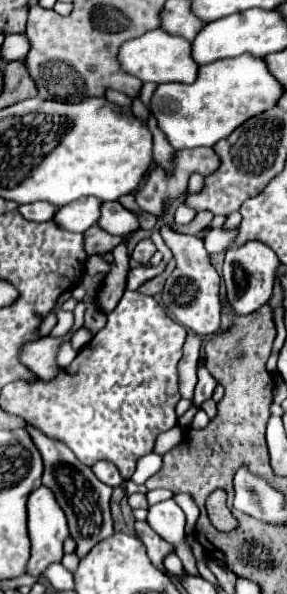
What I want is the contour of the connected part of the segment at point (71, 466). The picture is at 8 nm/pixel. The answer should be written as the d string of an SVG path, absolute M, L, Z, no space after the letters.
M26 424L26 430L32 436L32 442L36 444L38 452L44 460L42 484L48 486L54 492L60 508L64 510L64 514L68 518L68 526L70 526L70 536L78 544L76 554L82 558L98 540L104 540L104 538L114 534L112 516L110 516L112 488L104 486L96 478L92 468L88 468L86 464L80 464L80 460L76 460L76 456L70 452L70 448L66 448L64 442L60 442L56 438L50 438L50 436L44 436L44 432L40 432L32 424Z

